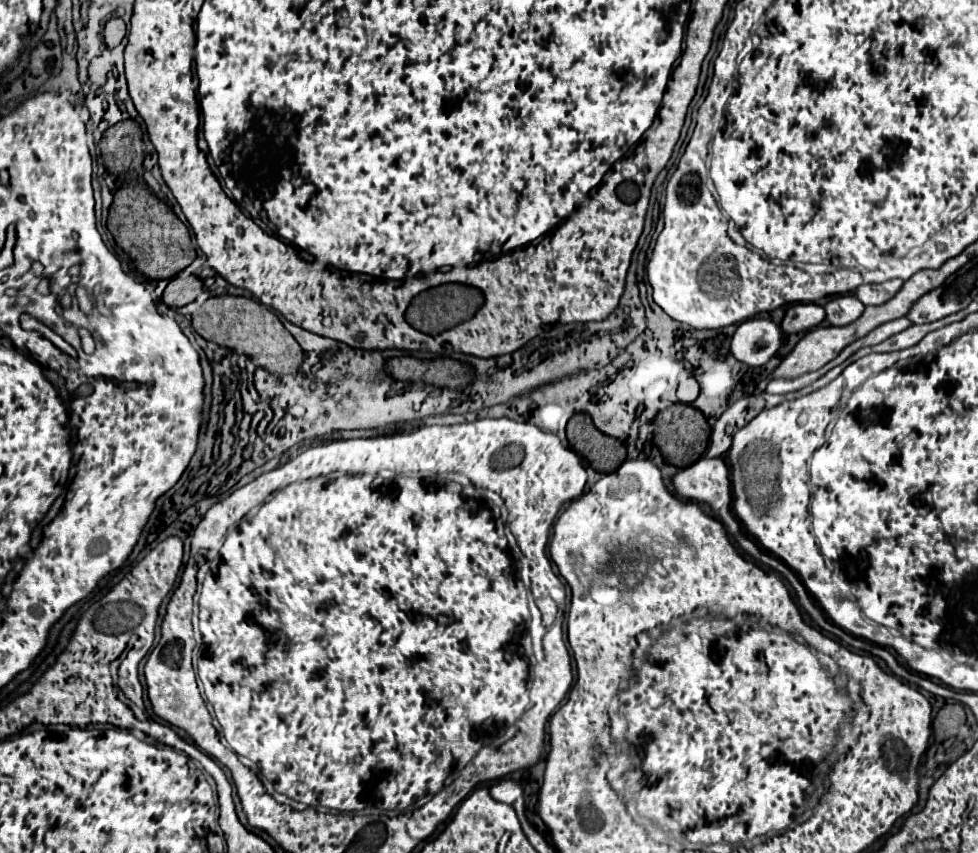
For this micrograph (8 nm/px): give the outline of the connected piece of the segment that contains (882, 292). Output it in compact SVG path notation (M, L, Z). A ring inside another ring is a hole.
M892 279L892 281L886 281L886 283L862 285L862 287L856 289L854 295L856 295L864 305L882 305L882 303L886 303L888 299L892 299L892 297L898 293L898 289L900 289L902 283L904 283L904 281L900 281L900 279Z

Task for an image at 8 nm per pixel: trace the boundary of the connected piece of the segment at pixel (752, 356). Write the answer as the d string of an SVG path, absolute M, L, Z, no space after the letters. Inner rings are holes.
M750 319L738 325L730 341L730 351L738 361L760 367L780 349L780 335L780 327L772 321Z

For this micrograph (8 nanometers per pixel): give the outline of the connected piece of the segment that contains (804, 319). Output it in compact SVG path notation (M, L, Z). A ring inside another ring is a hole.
M798 303L786 311L786 315L782 319L782 331L784 333L802 333L802 331L818 327L824 321L824 317L826 317L826 313L820 305Z

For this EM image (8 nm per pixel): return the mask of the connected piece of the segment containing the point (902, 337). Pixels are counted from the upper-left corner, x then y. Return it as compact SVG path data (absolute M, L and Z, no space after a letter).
M952 315L940 319L940 321L934 321L934 323L926 323L926 325L912 325L910 329L904 329L900 333L896 333L894 337L882 341L880 345L874 345L874 347L862 347L860 351L856 351L848 361L854 361L854 359L860 359L868 353L874 353L874 351L880 351L880 353L888 353L888 351L898 351L898 349L906 349L906 347L912 347L916 345L924 335L928 335L930 331L934 329L940 329L944 325L952 323Z

